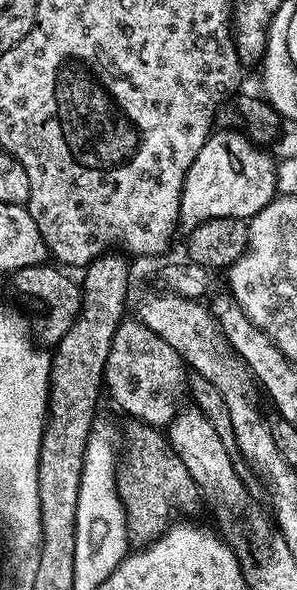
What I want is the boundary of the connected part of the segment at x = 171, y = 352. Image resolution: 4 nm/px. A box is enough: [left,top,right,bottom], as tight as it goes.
[107,317,189,427]

